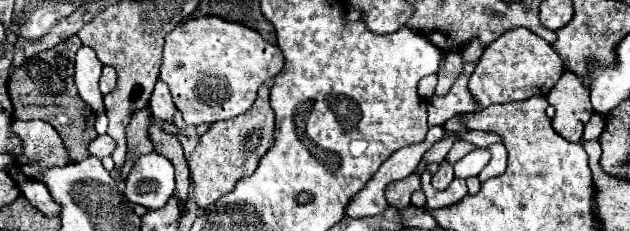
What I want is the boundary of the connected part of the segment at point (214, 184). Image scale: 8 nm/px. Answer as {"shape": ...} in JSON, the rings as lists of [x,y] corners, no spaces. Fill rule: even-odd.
{"shape":[[[263,84],[259,88],[255,104],[243,116],[211,124],[211,128],[201,136],[193,154],[187,158],[195,186],[195,204],[205,210],[223,194],[229,194],[239,178],[253,174],[259,166],[259,158],[263,158],[263,154],[267,154],[267,150],[273,146],[273,138],[275,122],[273,110],[269,106],[269,86]]]}

